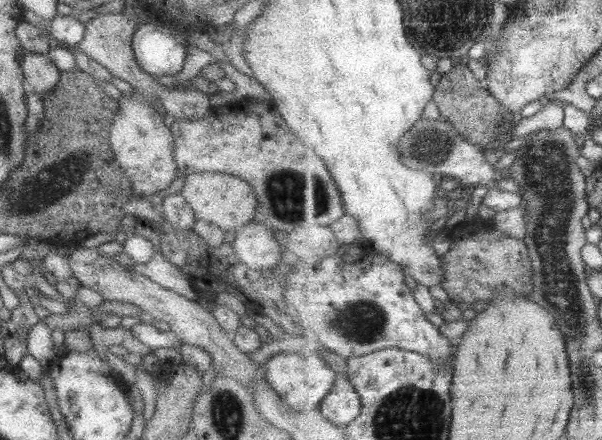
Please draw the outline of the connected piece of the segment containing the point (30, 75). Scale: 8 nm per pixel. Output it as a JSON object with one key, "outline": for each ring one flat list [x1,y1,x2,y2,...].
{"outline":[[24,51,20,66,27,87,41,98,45,92,53,90,61,78,61,70,45,54]]}

